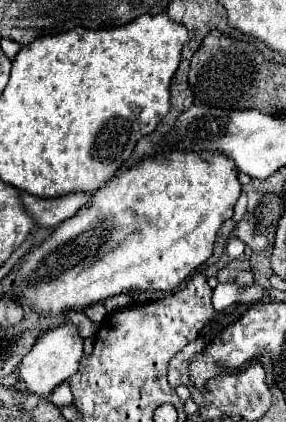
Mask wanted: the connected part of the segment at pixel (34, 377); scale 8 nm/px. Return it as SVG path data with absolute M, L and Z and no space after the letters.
M63 324L59 328L53 328L45 332L43 336L37 338L29 354L23 356L21 364L17 366L17 382L19 382L19 392L23 394L37 394L41 398L49 398L51 392L61 384L67 382L83 356L83 338L77 334L77 328L71 324Z

